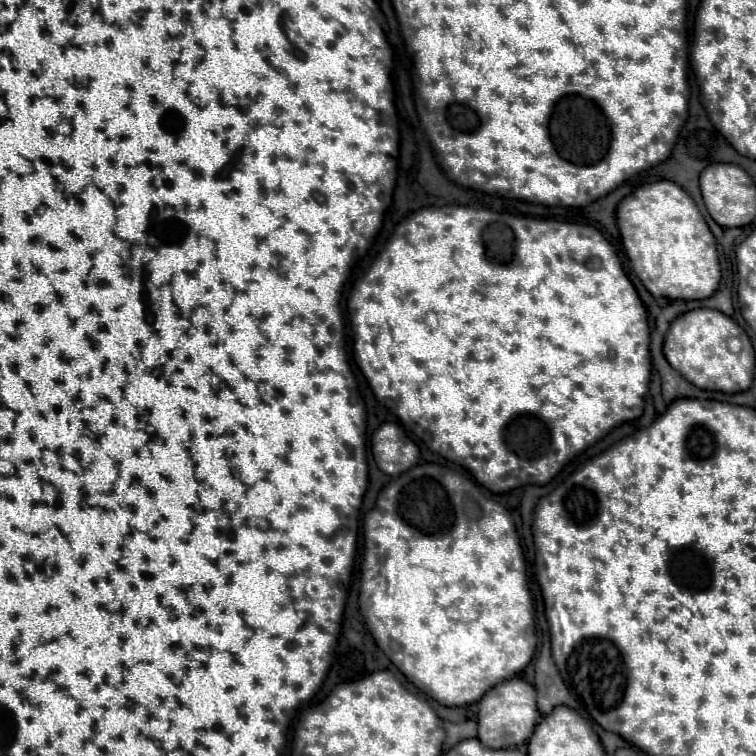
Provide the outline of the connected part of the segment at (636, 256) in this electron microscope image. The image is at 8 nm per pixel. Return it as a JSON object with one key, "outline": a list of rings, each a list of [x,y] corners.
{"outline":[[[654,181],[624,197],[616,211],[622,245],[632,271],[654,297],[708,299],[720,283],[720,263],[714,235],[694,199],[672,181]]]}

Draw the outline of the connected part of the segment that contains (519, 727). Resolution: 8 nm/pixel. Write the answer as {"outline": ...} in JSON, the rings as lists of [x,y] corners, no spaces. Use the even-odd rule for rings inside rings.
{"outline":[[[508,679],[492,687],[484,699],[478,703],[478,739],[486,747],[504,749],[516,747],[530,739],[540,713],[536,709],[536,689],[524,679]]]}

